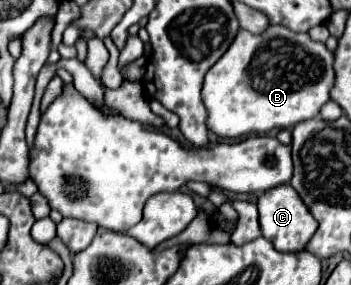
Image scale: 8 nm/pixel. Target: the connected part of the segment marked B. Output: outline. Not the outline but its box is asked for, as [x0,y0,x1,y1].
[202,25,334,137]

